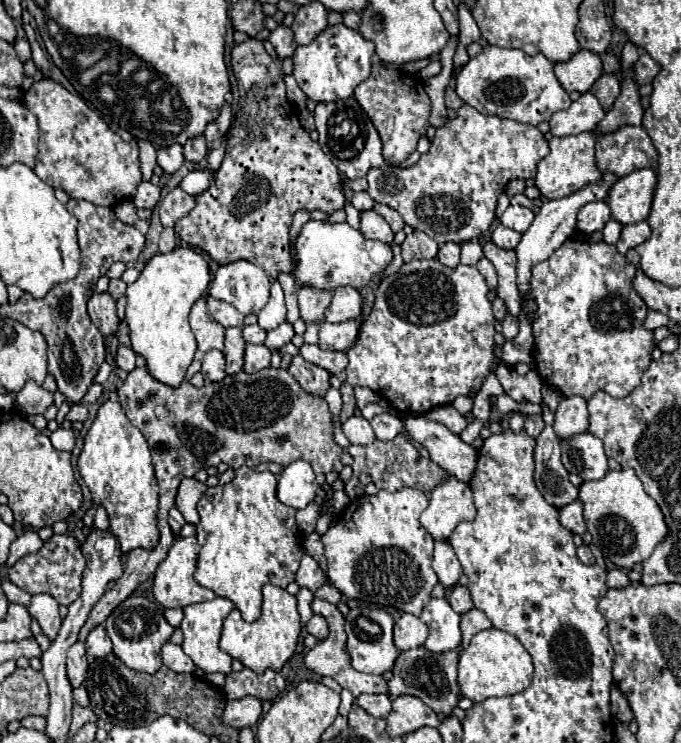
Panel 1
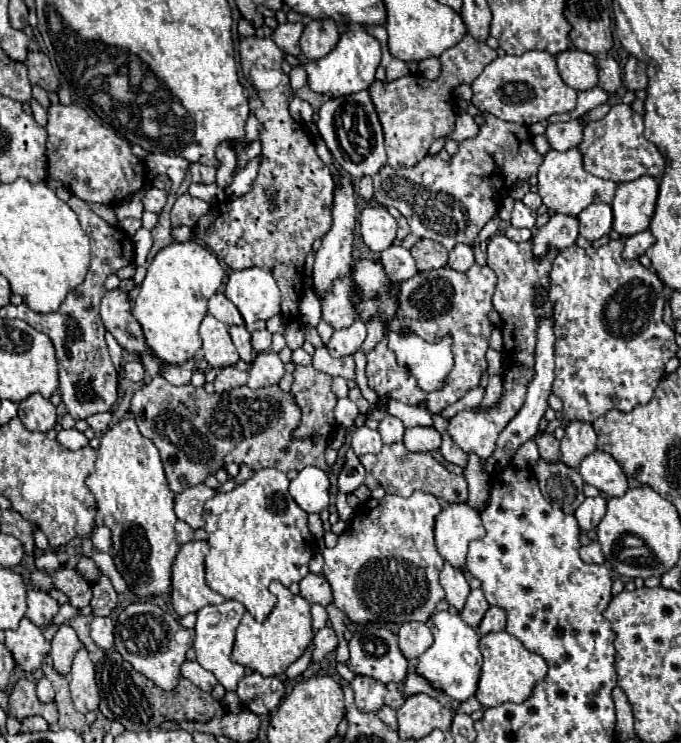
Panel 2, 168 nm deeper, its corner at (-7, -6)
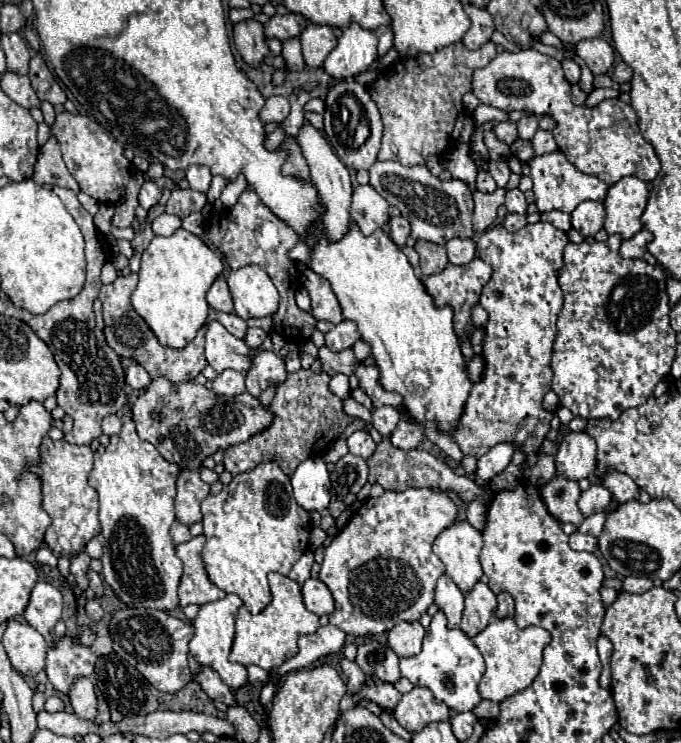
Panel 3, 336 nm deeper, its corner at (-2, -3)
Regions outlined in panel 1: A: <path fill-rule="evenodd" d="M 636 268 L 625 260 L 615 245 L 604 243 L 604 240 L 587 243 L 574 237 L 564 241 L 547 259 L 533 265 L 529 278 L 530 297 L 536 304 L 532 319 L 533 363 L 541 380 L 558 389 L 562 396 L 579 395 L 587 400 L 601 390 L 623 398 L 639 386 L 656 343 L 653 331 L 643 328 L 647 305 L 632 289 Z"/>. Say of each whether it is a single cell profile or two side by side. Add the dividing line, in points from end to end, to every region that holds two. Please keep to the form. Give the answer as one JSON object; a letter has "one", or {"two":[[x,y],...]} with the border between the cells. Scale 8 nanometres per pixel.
{"A":"one"}

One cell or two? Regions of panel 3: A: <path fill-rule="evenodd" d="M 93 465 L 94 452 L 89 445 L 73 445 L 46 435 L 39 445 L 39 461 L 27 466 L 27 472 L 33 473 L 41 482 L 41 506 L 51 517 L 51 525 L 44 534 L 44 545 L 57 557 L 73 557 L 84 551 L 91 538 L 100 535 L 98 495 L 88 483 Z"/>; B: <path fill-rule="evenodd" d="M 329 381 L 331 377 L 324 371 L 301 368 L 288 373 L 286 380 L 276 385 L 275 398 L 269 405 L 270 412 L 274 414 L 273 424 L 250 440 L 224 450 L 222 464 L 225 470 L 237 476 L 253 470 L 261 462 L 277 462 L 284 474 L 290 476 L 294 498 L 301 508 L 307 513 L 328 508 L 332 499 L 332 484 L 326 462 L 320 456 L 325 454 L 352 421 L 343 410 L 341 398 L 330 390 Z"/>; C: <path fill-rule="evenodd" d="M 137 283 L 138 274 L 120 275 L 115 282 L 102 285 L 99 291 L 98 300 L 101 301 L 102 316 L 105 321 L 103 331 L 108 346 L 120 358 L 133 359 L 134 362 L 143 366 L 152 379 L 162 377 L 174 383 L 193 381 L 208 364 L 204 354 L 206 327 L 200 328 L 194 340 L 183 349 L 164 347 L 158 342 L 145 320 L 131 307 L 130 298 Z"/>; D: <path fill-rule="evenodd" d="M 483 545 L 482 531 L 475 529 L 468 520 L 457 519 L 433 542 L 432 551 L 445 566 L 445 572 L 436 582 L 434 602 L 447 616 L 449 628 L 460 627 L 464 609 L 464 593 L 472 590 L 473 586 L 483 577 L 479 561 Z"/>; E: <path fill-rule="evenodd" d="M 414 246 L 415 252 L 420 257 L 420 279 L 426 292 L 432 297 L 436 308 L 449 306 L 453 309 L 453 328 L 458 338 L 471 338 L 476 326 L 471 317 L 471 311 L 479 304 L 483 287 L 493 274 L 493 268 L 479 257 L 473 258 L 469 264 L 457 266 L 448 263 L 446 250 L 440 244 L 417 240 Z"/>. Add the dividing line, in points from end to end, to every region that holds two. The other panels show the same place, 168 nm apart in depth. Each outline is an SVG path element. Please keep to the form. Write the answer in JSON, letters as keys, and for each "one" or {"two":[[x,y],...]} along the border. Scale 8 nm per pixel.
{"A":"one","B":{"two":[[319,456],[315,455],[305,459],[291,476]]},"C":"one","D":{"two":[[444,572],[454,583],[463,593]]},"E":{"two":[[448,263],[436,273],[421,275]]}}

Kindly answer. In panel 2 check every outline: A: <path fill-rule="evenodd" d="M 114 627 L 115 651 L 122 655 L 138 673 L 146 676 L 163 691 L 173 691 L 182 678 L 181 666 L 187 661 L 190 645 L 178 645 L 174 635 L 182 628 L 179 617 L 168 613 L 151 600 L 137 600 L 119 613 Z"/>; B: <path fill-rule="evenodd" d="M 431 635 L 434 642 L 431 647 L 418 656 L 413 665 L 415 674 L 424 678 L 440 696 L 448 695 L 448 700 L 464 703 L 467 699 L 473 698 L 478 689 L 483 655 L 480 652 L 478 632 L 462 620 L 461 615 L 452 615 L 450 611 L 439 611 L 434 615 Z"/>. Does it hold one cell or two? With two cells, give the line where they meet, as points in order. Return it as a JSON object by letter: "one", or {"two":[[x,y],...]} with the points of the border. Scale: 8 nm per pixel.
{"A":"one","B":"one"}

